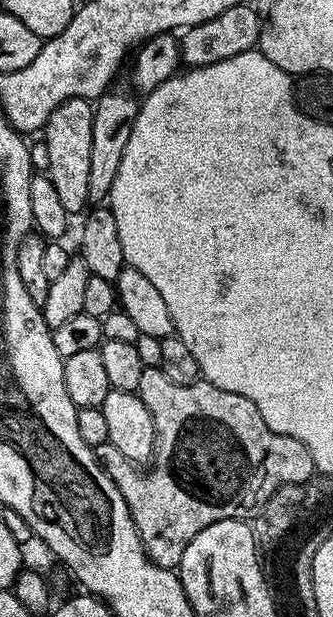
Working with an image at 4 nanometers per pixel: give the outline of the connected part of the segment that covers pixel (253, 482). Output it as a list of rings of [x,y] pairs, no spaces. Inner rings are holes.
[[[161,367],[143,368],[137,394],[152,415],[154,469],[141,473],[135,462],[120,455],[120,451],[109,443],[97,446],[96,456],[112,483],[116,483],[120,495],[124,495],[124,503],[128,503],[142,548],[160,567],[177,570],[184,547],[188,547],[188,543],[192,543],[194,536],[204,531],[204,527],[212,527],[212,523],[220,523],[224,519],[249,518],[257,514],[262,504],[281,485],[305,486],[306,480],[315,476],[314,460],[308,447],[288,435],[272,431],[272,427],[264,423],[260,411],[256,411],[256,403],[252,403],[252,399],[244,399],[244,395],[224,391],[204,379],[192,385],[172,383]]]

